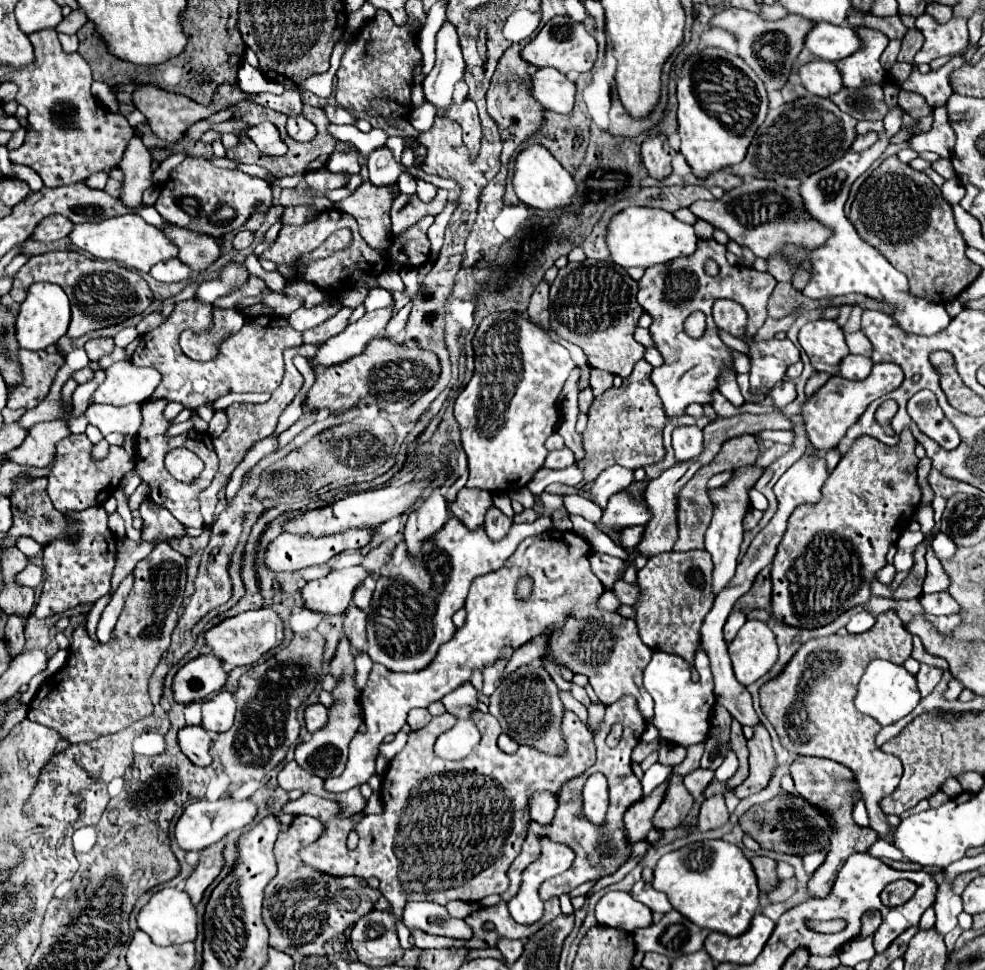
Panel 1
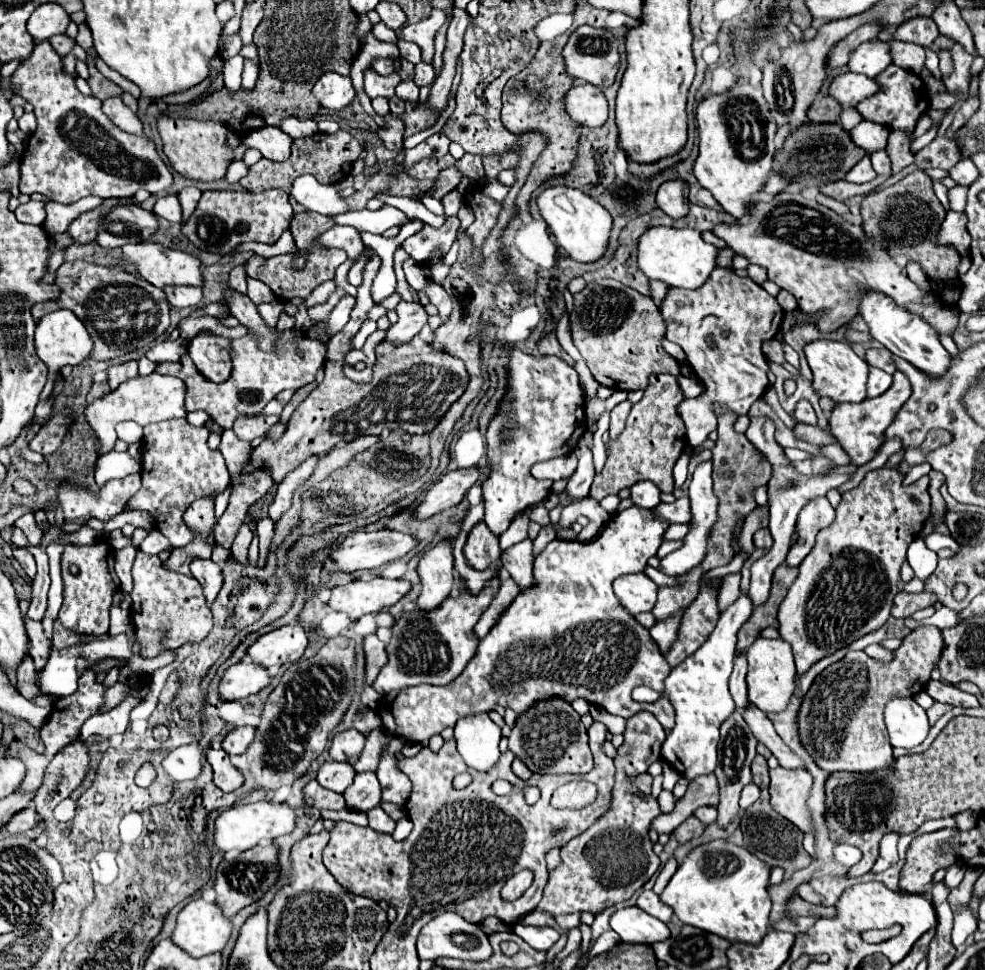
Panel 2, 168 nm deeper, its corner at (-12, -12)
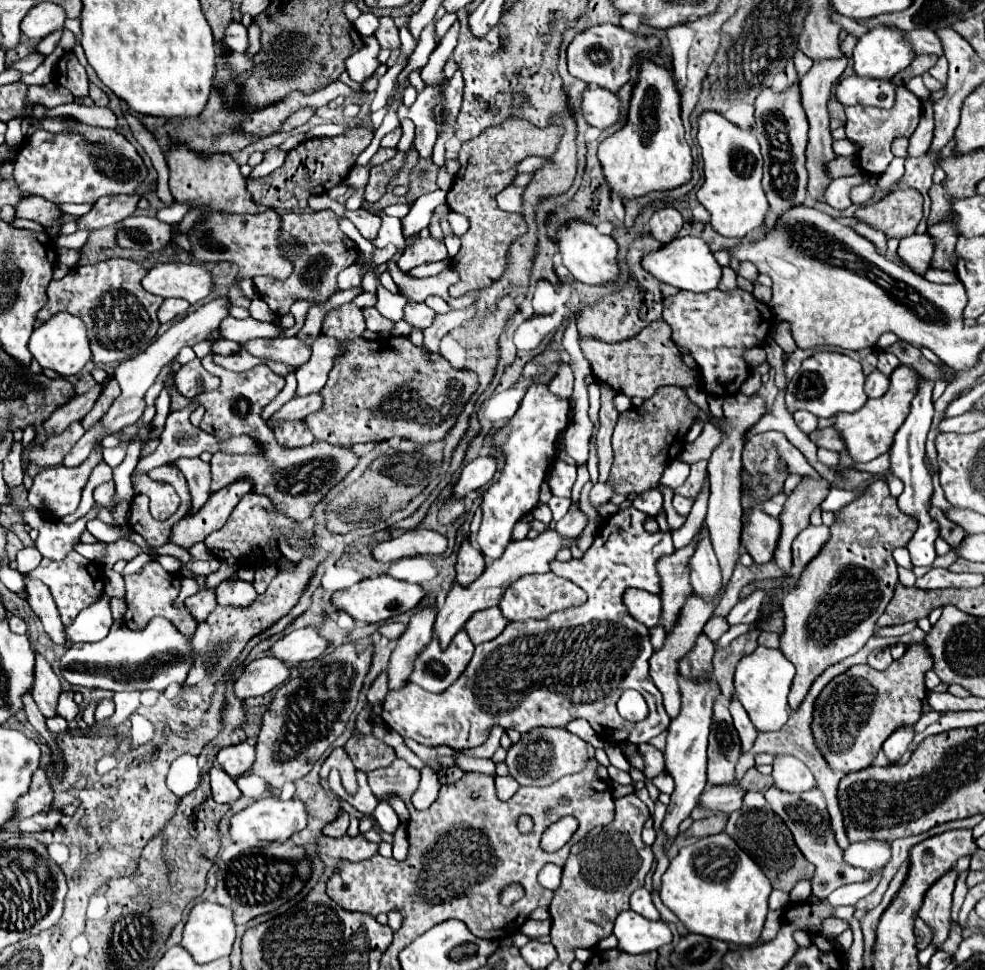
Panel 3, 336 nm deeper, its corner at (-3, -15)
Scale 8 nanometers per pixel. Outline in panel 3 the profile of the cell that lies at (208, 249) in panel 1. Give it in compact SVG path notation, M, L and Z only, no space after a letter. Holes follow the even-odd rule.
M297 337L291 339L251 339L245 343L245 351L255 357L267 357L273 361L281 361L293 367L301 367L311 359L311 347L299 341Z

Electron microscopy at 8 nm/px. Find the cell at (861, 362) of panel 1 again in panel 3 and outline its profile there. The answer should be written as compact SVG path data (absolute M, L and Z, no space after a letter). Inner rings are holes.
M873 371L865 381L865 393L867 397L881 397L889 389L889 377L881 375L879 371Z

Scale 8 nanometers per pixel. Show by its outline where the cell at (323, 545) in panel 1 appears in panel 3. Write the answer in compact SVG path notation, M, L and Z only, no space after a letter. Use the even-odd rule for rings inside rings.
M411 529L403 533L397 539L379 543L373 549L373 557L377 561L393 563L403 557L415 557L415 555L441 555L447 549L447 537L437 531L429 529Z

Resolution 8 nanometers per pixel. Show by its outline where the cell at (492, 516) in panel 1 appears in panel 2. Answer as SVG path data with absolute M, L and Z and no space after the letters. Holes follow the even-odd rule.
M526 538L526 540L510 546L508 550L504 550L500 560L506 560L506 570L520 584L520 590L534 584L534 578L532 578L534 556L532 556L532 540L530 538Z

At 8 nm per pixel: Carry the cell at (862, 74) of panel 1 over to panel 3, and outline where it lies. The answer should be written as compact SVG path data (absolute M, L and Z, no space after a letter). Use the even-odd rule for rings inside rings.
M897 87L897 99L893 109L877 109L877 107L845 107L847 113L847 139L859 147L857 151L857 165L867 175L881 175L893 161L891 141L897 137L911 137L921 119L921 101L907 91L907 87Z

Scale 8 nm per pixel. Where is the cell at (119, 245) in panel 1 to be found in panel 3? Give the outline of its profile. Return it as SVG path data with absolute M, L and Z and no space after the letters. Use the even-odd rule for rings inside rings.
M159 263L145 275L143 289L165 299L177 297L195 305L213 291L213 275L203 265Z

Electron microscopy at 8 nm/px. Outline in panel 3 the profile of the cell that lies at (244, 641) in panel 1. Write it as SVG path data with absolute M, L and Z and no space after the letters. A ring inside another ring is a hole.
M303 627L303 629L297 629L297 631L285 635L283 639L279 639L271 647L271 653L277 659L281 659L293 667L303 661L317 659L319 655L325 653L327 645L329 645L329 641L319 635L317 627Z

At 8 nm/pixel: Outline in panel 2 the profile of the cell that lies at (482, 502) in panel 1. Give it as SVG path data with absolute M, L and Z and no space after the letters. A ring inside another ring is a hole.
M478 522L468 534L468 542L464 546L464 554L470 566L476 570L486 570L500 558L500 552L502 550L498 544L498 536L494 536L494 532L486 528L486 522Z

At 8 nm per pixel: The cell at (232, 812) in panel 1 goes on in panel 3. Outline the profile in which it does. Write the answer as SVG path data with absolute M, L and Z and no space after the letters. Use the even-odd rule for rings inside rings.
M277 797L259 799L241 813L231 817L231 837L235 843L245 843L249 847L265 847L269 843L285 843L291 835L307 827L307 807L299 799L281 801Z

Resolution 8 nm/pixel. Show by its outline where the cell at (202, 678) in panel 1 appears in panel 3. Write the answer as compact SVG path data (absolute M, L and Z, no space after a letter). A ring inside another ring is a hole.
M267 655L255 659L251 665L245 667L245 671L235 683L235 693L241 699L265 695L271 689L285 683L289 677L291 677L291 667L285 665L281 659Z

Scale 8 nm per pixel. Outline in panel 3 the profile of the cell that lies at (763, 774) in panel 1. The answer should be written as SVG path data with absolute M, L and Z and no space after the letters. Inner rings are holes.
M771 787L765 793L765 799L769 801L771 809L785 821L785 825L793 833L793 839L795 839L797 847L807 857L807 861L811 861L815 865L815 875L811 879L815 897L825 899L839 885L861 883L861 881L871 879L871 875L867 871L851 867L843 861L843 849L835 841L835 835L833 835L833 829L831 829L831 823L829 823L827 803L825 803L825 797L821 795L819 789L811 789L811 791L805 791L805 793L797 795L797 793L783 793L777 787Z

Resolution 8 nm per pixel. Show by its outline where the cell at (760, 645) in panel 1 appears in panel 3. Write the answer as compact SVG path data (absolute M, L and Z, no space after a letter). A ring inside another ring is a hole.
M761 645L751 655L743 657L737 663L735 679L733 679L735 693L743 709L749 713L749 719L757 731L763 731L763 733L779 731L787 723L789 719L787 695L789 695L793 675L795 675L795 667L779 649L769 649Z

